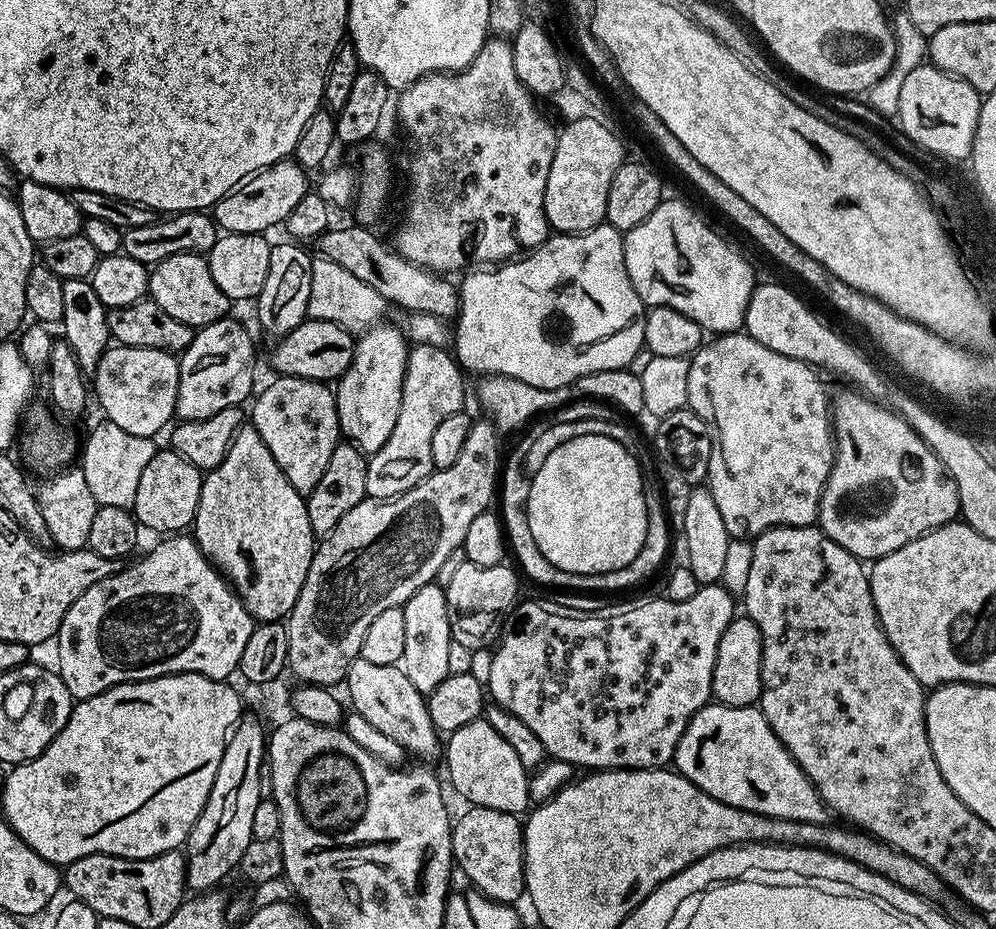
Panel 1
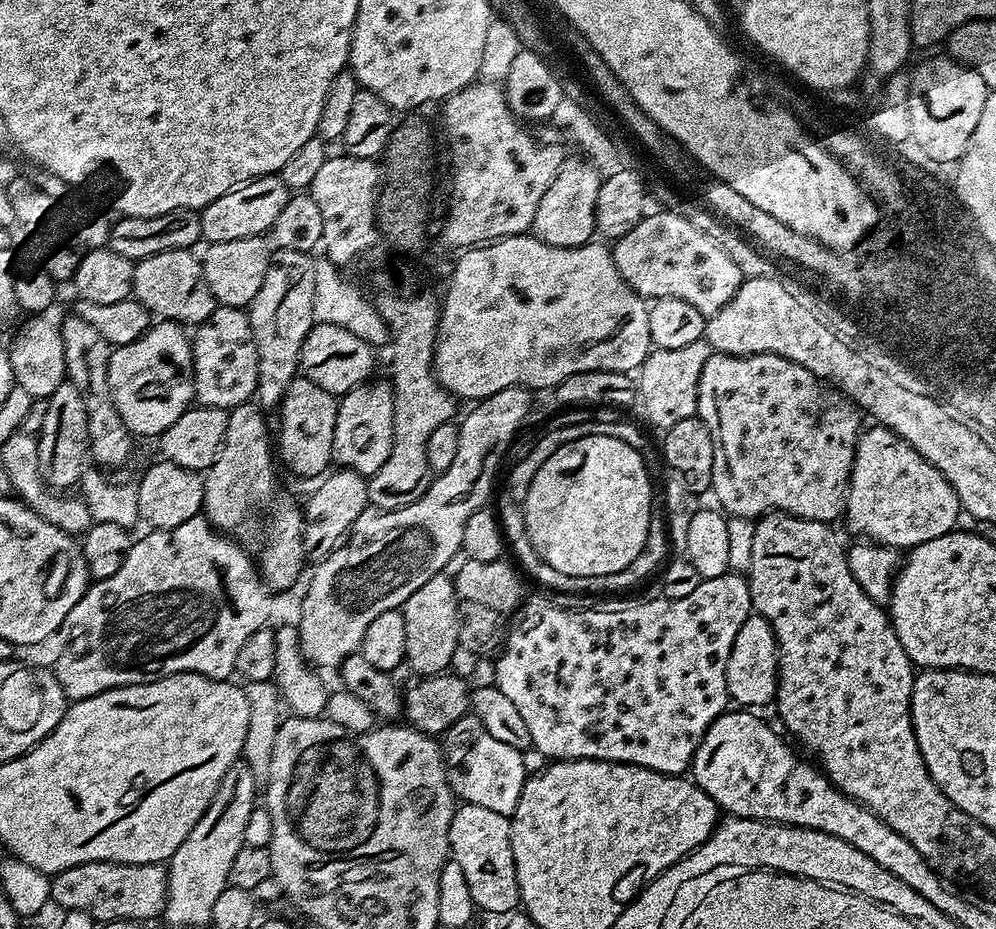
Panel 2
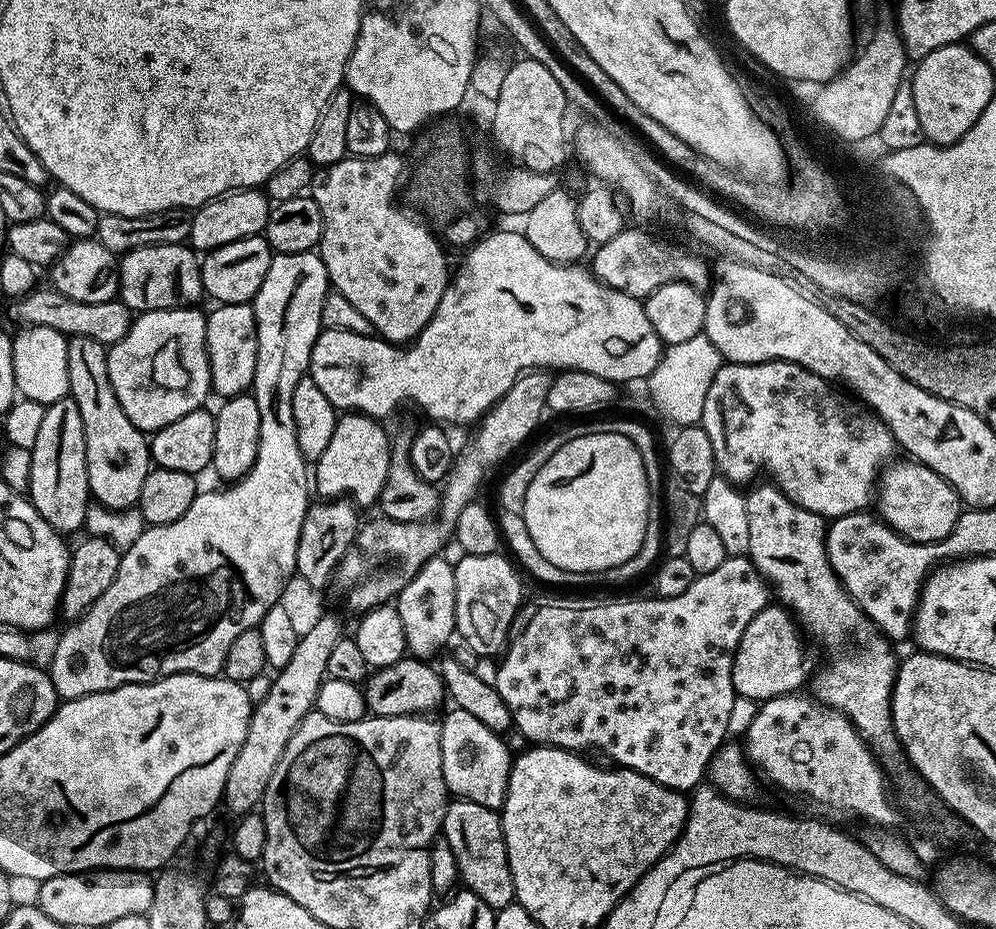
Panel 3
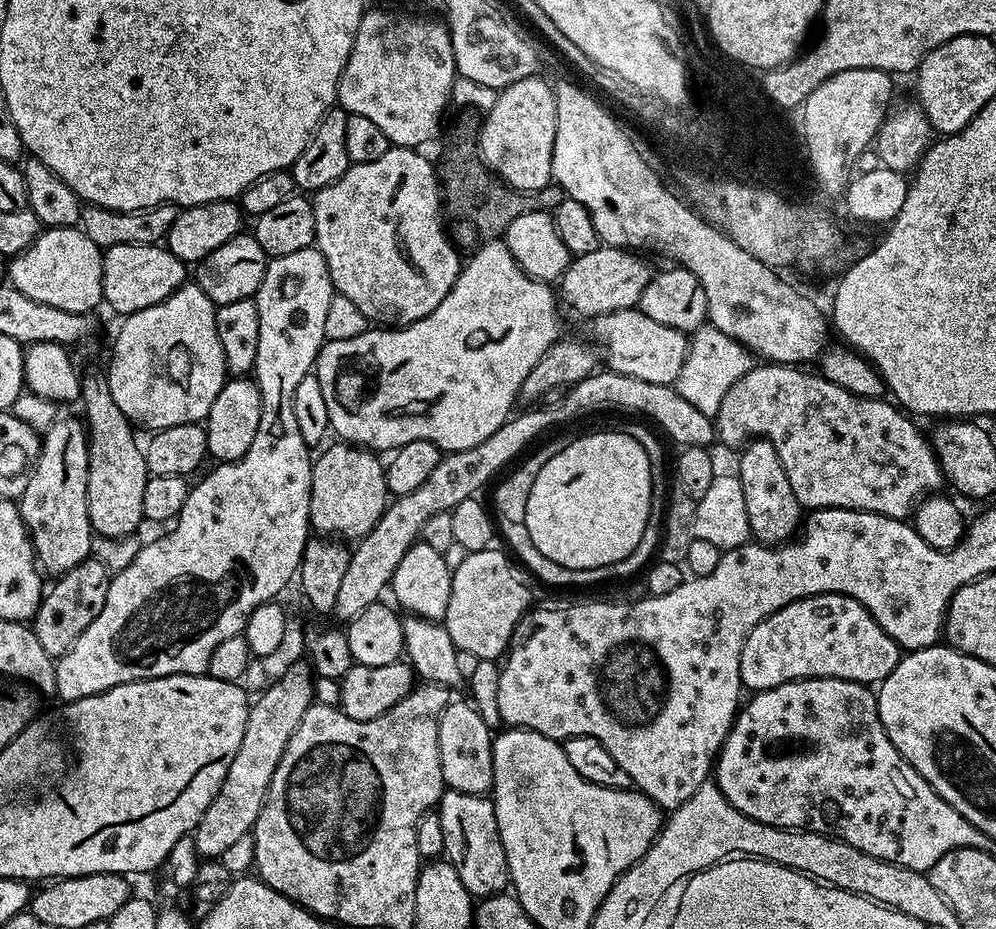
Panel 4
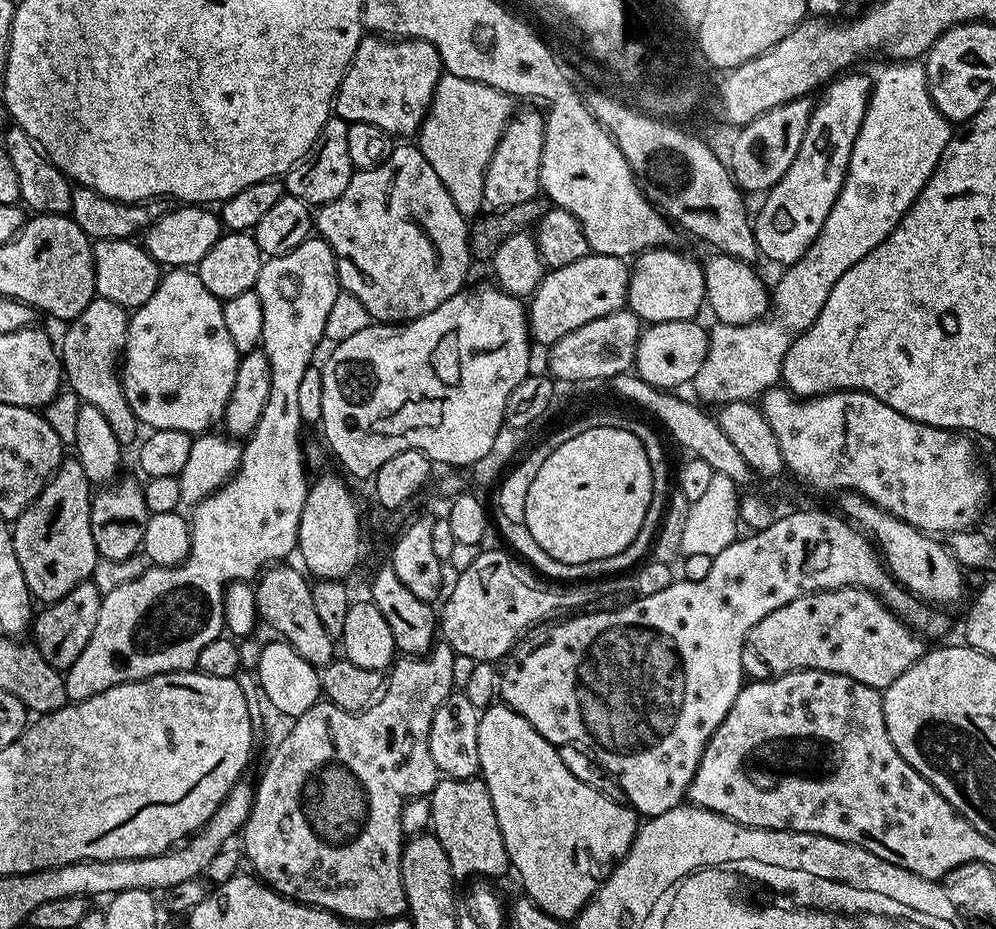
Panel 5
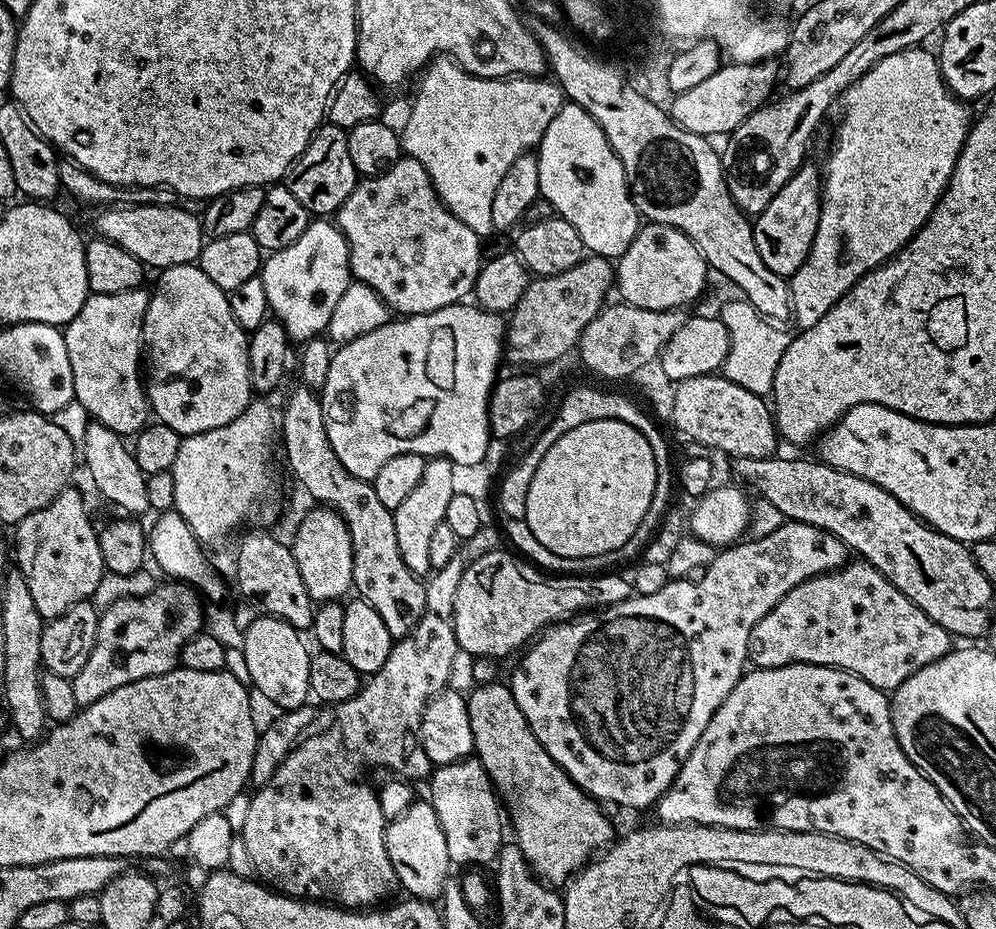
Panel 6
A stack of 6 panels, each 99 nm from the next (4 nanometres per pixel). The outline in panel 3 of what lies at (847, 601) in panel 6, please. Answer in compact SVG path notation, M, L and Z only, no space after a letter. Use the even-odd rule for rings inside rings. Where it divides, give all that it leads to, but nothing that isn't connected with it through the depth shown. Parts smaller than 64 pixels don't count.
M769 606L758 614L754 614L754 618L750 618L750 626L746 626L746 634L742 634L742 638L738 642L738 650L734 654L732 677L737 697L741 701L763 702L779 696L799 693L803 689L800 687L803 684L805 687L810 676L803 639L805 640L805 637L802 635L800 625L796 623L787 608Z

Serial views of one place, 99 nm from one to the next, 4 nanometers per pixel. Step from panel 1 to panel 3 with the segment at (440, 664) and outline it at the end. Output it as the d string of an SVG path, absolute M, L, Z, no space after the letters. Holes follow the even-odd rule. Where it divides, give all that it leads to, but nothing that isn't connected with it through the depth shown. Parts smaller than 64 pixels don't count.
M438 555L427 560L394 600L394 607L402 618L402 630L406 630L407 651L416 658L432 658L439 648L447 649L448 639L456 636L456 570L451 559L444 559Z

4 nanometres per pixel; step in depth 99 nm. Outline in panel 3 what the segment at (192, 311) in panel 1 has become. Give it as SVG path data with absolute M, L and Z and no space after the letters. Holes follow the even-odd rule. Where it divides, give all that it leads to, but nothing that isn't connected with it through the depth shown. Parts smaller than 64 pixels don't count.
M187 243L142 246L123 253L118 260L120 266L120 291L118 298L133 313L153 312L167 308L190 308L199 305L206 293L202 274L201 257Z

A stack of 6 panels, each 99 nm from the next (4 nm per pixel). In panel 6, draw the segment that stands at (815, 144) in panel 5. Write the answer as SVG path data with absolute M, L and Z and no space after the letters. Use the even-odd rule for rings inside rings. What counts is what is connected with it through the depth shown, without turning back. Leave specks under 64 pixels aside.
M805 162L790 178L790 182L786 182L786 186L782 186L782 190L770 198L770 206L766 206L766 210L754 218L754 246L758 246L762 262L766 262L774 274L791 278L802 266L802 262L806 262L818 230L821 199L821 169L815 168L811 162Z

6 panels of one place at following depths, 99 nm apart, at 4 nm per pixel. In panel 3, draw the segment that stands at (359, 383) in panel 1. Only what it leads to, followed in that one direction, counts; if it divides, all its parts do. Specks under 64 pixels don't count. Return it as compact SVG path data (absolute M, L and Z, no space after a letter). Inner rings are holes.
M346 412L337 419L330 443L314 461L314 488L324 495L321 497L347 498L357 506L379 501L392 457L390 436L380 424L379 419L362 412Z

